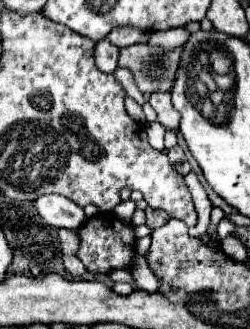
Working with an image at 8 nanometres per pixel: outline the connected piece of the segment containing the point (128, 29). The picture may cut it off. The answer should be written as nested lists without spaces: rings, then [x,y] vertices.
[[[119,26],[109,32],[107,40],[111,40],[119,48],[125,48],[125,46],[131,46],[133,42],[147,42],[149,32],[143,32],[141,28],[135,28],[135,26]]]

